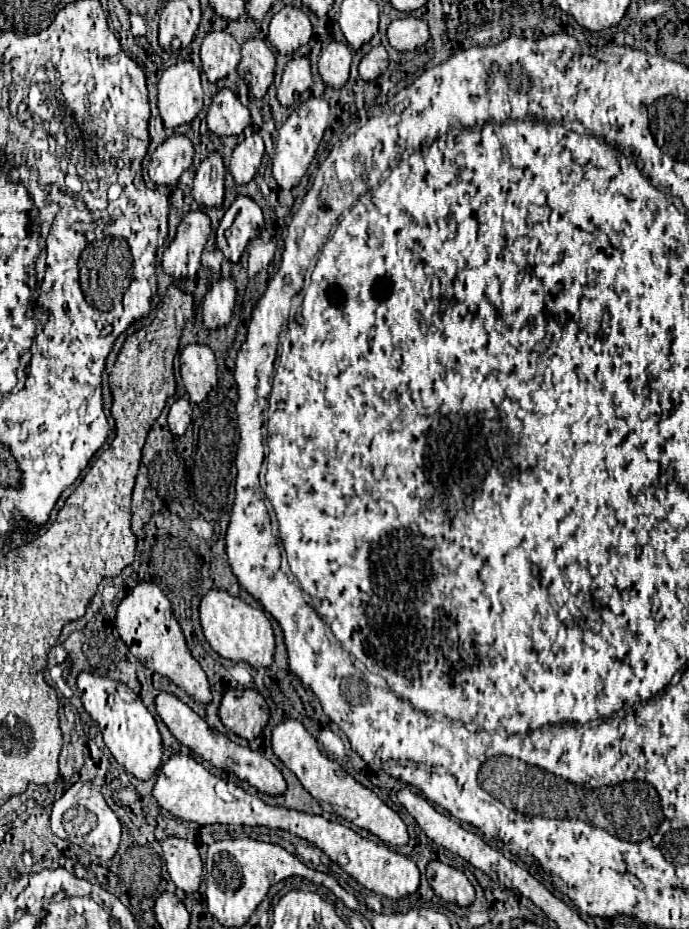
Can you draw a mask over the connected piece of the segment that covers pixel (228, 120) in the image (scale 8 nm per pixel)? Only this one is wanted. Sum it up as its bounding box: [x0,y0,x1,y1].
[207,89,251,137]

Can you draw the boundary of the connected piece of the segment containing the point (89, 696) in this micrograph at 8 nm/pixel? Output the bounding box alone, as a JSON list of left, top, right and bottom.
[77,671,163,779]

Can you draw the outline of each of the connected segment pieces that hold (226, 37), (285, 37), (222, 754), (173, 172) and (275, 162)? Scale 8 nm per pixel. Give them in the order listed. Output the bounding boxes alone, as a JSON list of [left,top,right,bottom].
[[201,31,239,83],[267,5,313,55],[155,693,285,795],[147,135,193,185],[272,99,333,191]]

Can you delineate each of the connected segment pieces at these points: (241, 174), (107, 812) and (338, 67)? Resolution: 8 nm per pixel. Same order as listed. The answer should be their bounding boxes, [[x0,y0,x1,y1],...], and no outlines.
[[229,133,265,185],[51,783,121,859],[319,41,351,89]]

